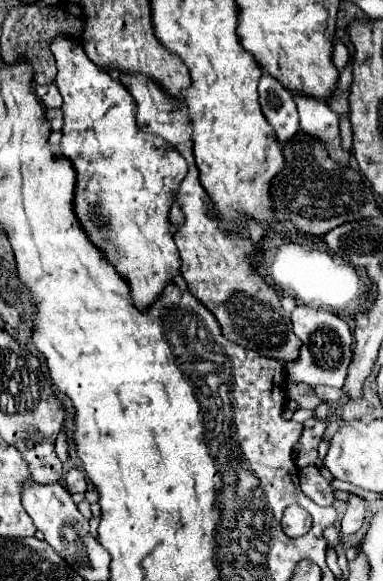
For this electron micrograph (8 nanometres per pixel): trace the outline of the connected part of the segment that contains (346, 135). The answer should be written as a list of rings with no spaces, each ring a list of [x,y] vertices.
[[[348,117],[340,119],[340,139],[342,139],[344,151],[350,151],[350,147],[352,147],[352,129],[350,129]]]

